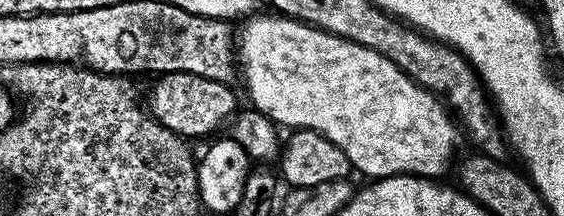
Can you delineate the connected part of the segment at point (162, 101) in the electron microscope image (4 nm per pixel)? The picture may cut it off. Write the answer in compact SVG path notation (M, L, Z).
M169 71L161 74L152 87L152 96L146 99L151 115L166 129L195 141L199 135L215 136L220 126L227 124L237 114L236 95L229 84L210 81L210 77L198 77L194 73Z

